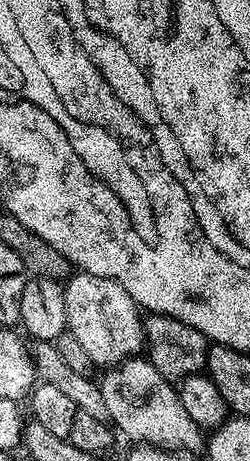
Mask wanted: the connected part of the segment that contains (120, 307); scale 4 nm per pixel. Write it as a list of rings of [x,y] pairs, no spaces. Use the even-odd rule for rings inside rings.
[[[77,272],[64,283],[67,332],[91,356],[94,367],[112,368],[142,353],[145,345],[143,314],[133,297],[110,278]]]

